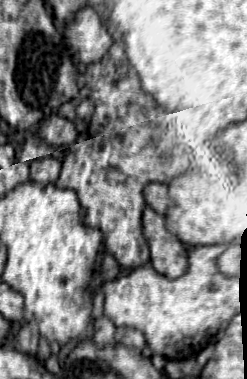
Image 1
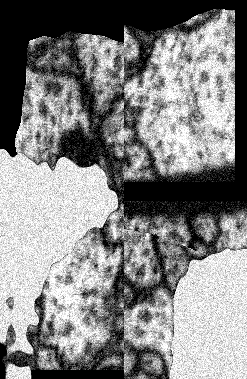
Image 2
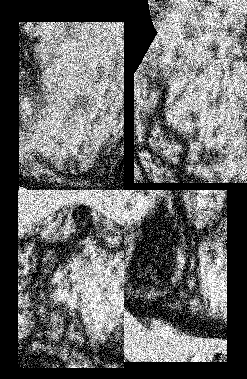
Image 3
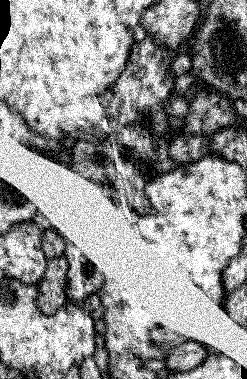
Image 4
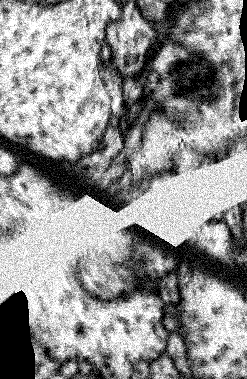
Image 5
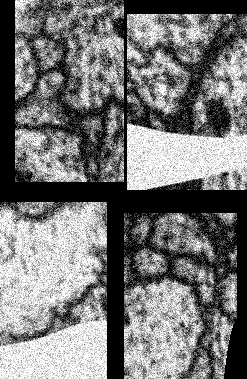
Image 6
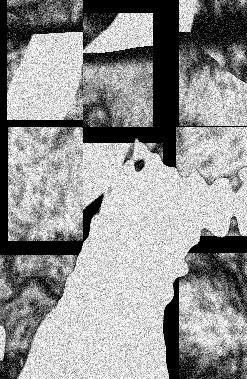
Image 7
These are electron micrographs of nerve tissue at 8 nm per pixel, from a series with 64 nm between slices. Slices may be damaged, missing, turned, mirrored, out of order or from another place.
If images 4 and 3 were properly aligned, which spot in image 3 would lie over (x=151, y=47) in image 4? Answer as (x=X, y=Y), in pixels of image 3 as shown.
(x=220, y=235)

